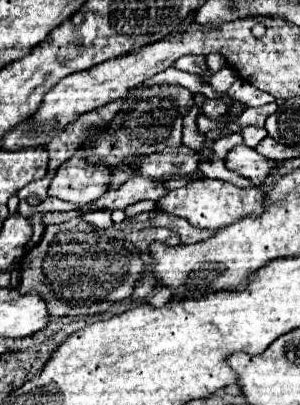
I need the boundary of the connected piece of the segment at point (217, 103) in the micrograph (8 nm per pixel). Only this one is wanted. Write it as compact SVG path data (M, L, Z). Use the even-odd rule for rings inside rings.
M212 99L204 103L204 115L210 119L218 119L220 115L226 113L226 103L222 103L220 99Z

